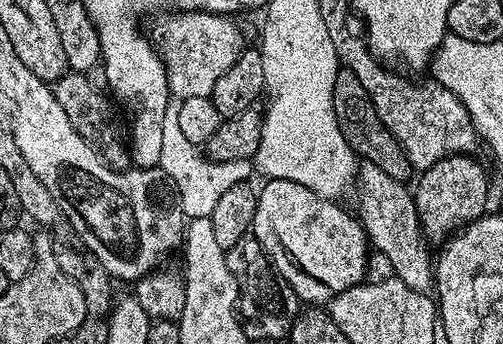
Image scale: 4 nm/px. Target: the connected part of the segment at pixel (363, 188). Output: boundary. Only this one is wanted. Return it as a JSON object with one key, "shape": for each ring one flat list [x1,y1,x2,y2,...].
{"shape":[[368,163,362,164,355,178,355,194,361,204,359,220,365,226,365,235,369,244,385,256,390,265,392,276,397,277,411,291,429,293,435,285,435,257,429,248,430,242,421,232,421,220,413,202,413,193,408,184,391,179,387,171]]}

